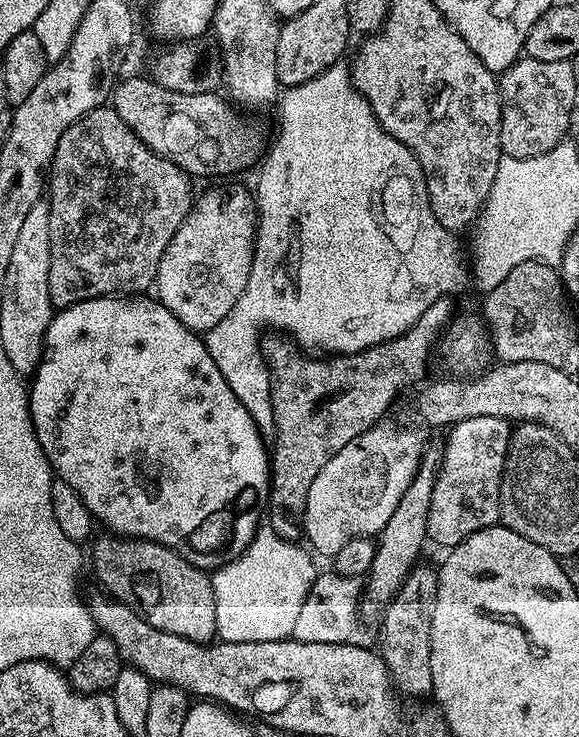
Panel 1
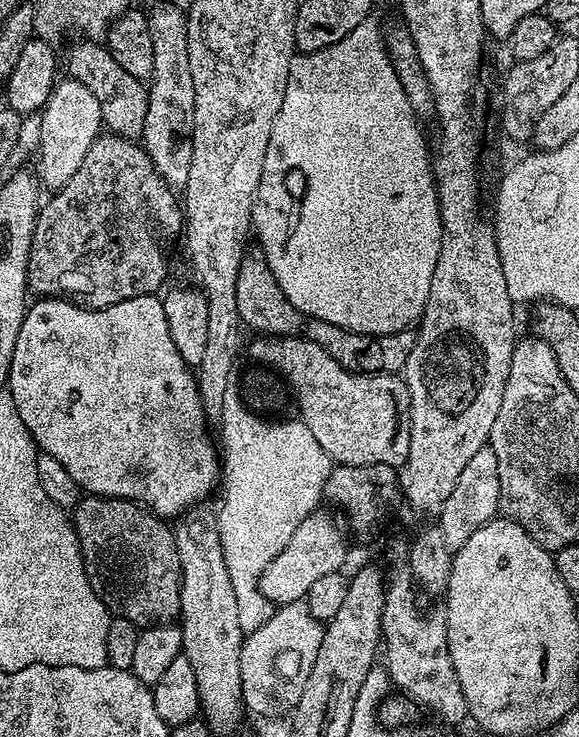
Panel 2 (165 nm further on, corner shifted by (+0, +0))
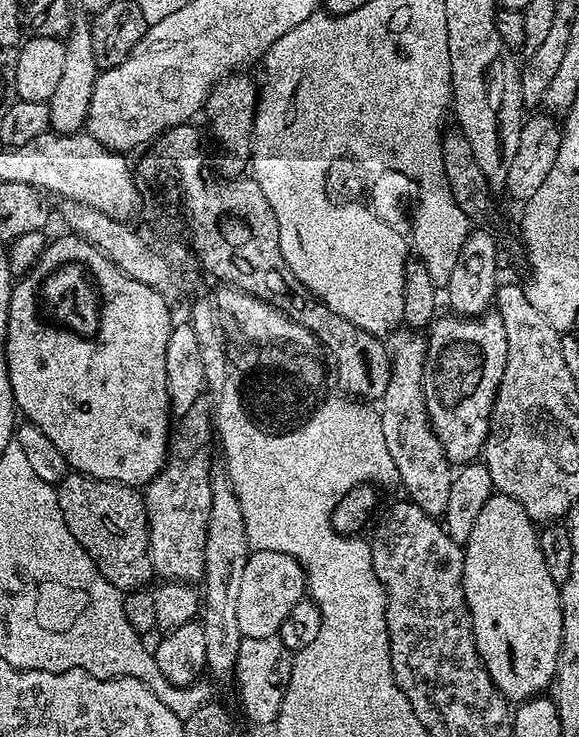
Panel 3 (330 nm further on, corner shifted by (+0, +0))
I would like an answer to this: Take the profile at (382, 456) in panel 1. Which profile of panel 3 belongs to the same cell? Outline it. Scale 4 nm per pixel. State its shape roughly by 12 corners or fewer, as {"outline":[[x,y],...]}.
{"outline":[[253,551],[243,571],[238,629],[279,633],[306,596],[304,568]]}

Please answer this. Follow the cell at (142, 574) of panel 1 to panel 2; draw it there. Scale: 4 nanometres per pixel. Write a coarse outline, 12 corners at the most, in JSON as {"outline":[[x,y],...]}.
{"outline":[[85,495],[72,527],[94,594],[140,628],[180,615],[167,519]]}

